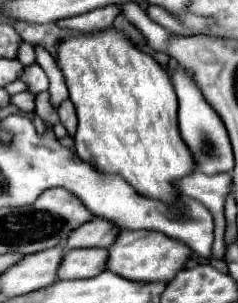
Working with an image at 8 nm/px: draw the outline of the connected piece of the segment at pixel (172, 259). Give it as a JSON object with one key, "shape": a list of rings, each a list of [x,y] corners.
{"shape":[[[122,229],[112,247],[108,247],[108,261],[106,269],[122,275],[128,281],[138,283],[168,283],[174,279],[174,275],[184,267],[184,261],[188,259],[190,249],[176,241],[166,237],[158,231],[128,231]]]}

